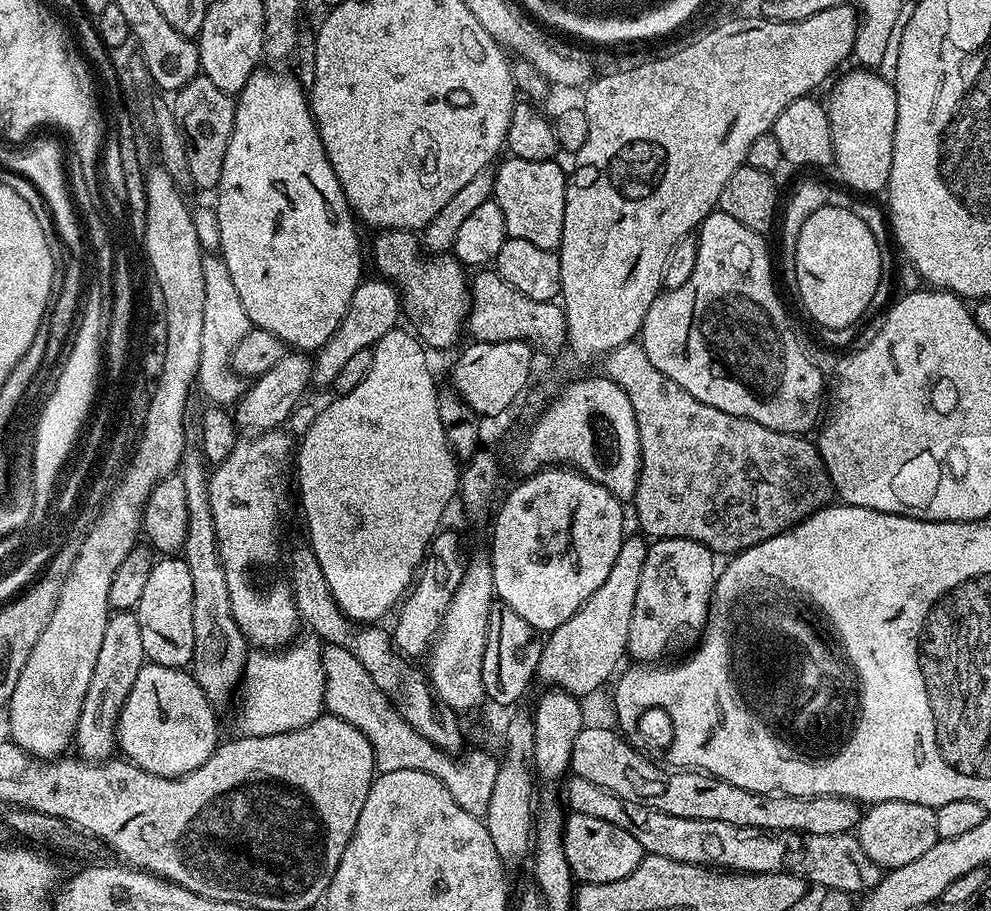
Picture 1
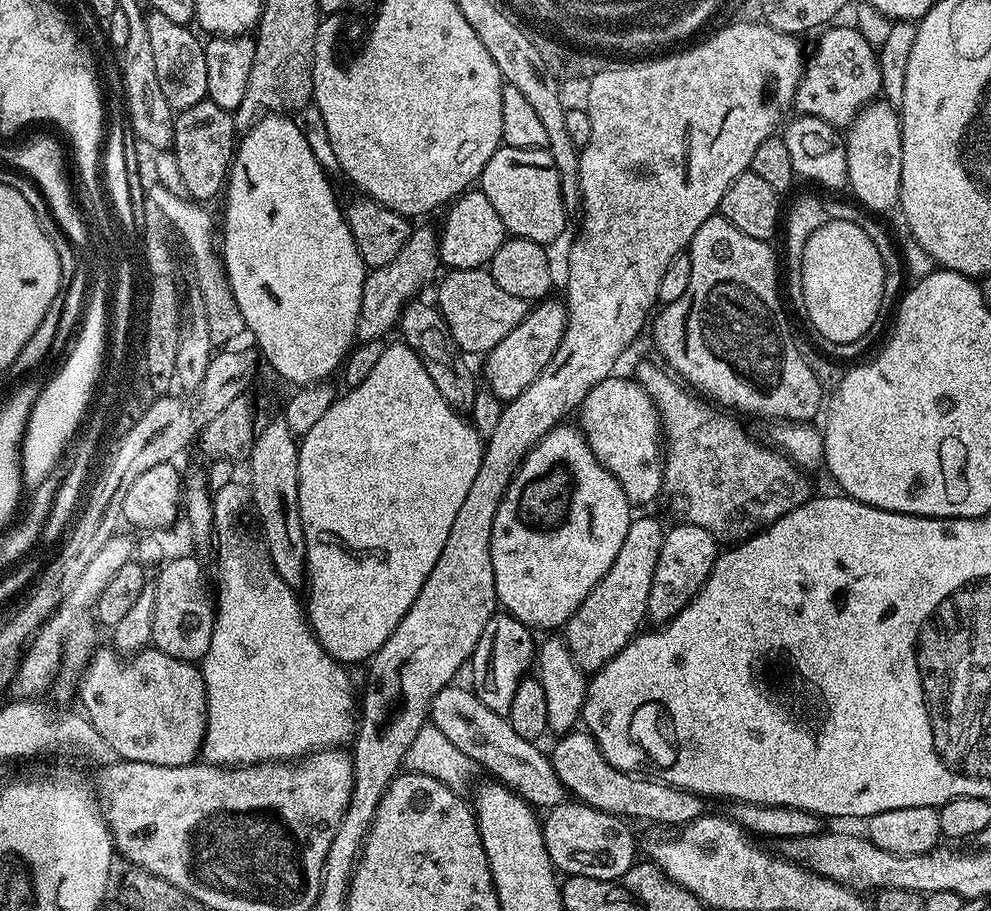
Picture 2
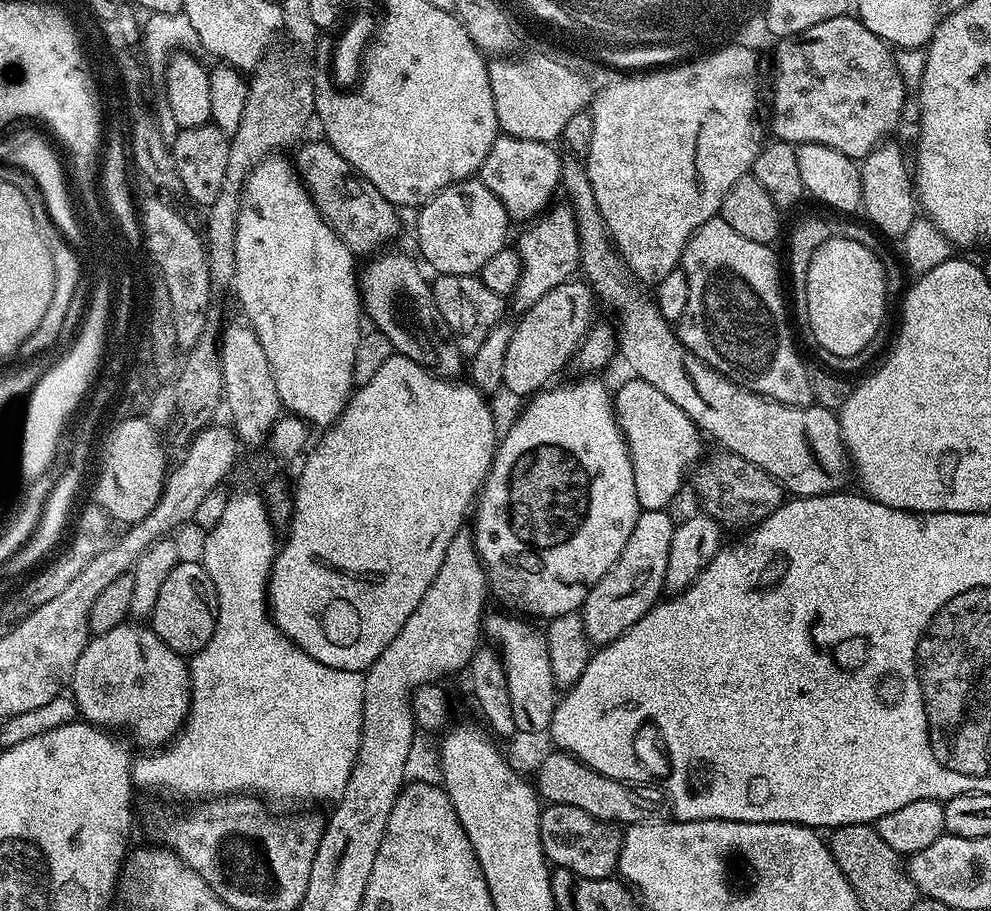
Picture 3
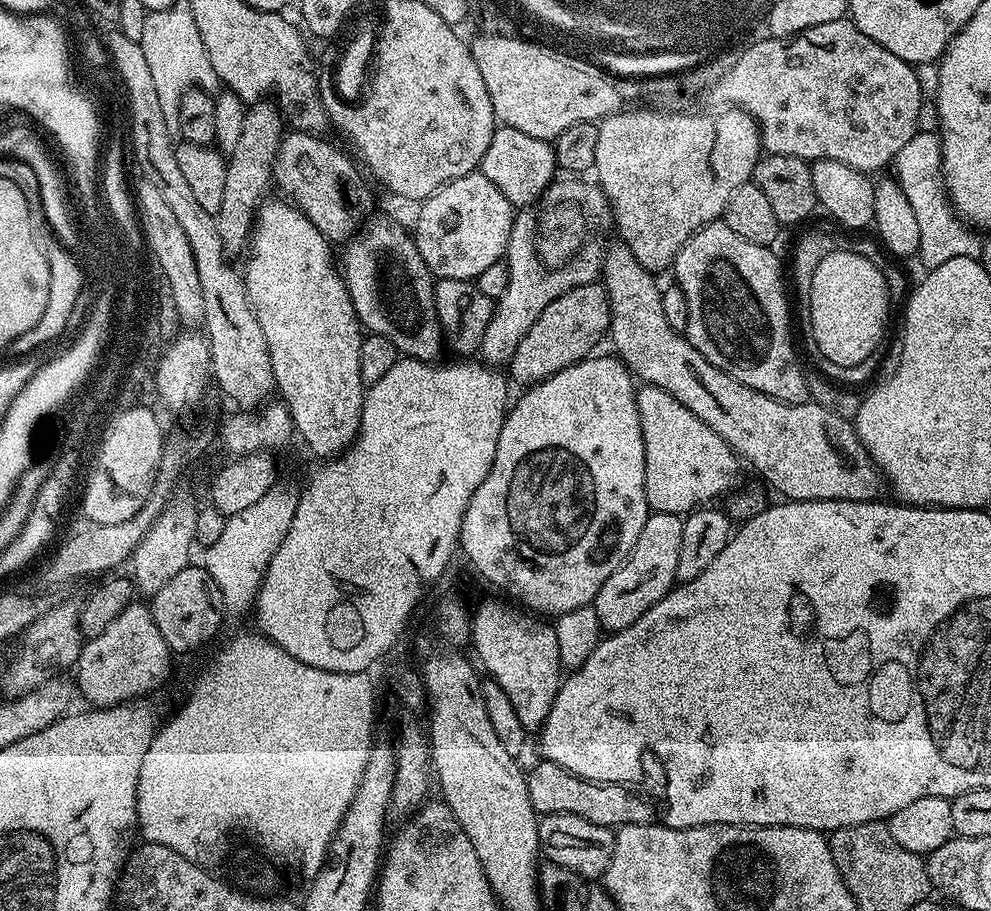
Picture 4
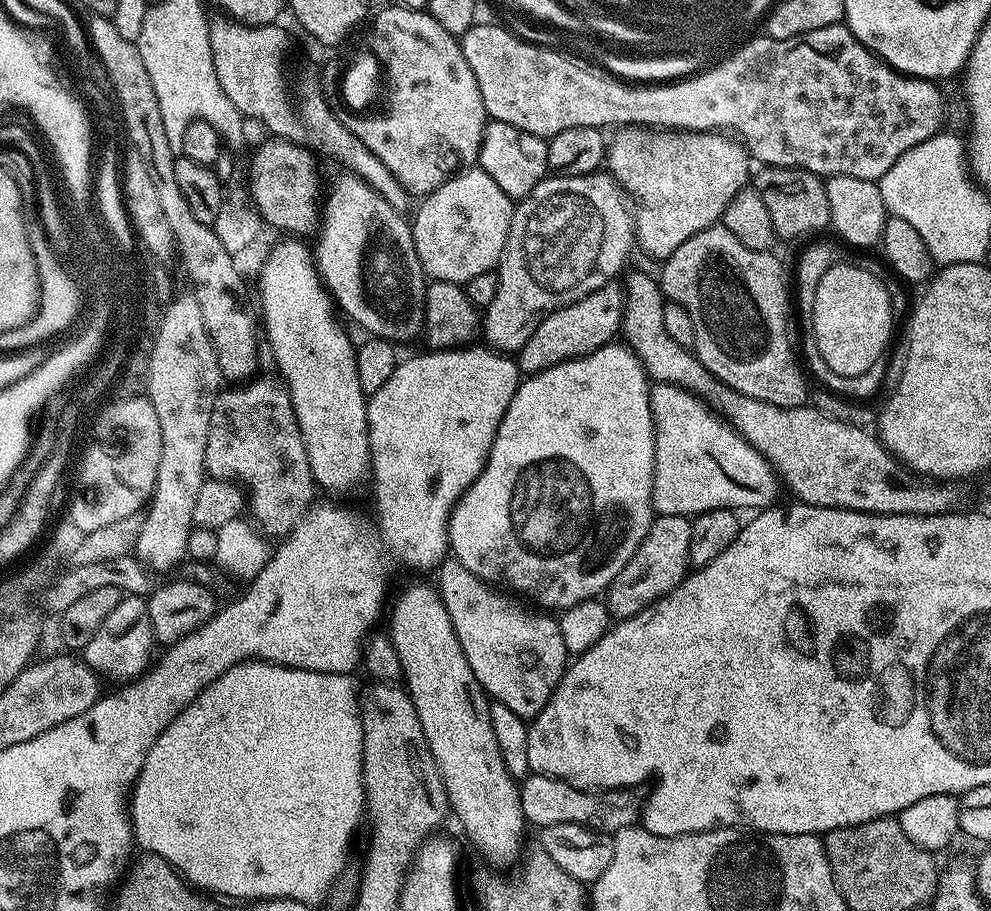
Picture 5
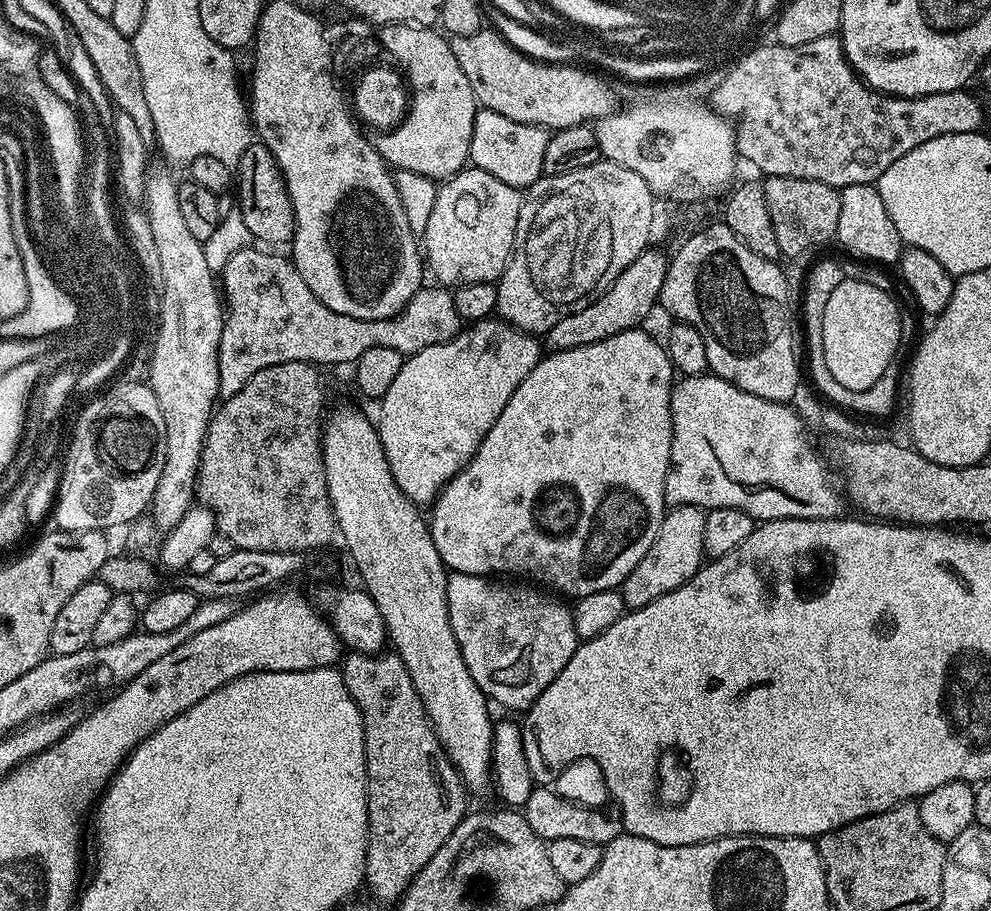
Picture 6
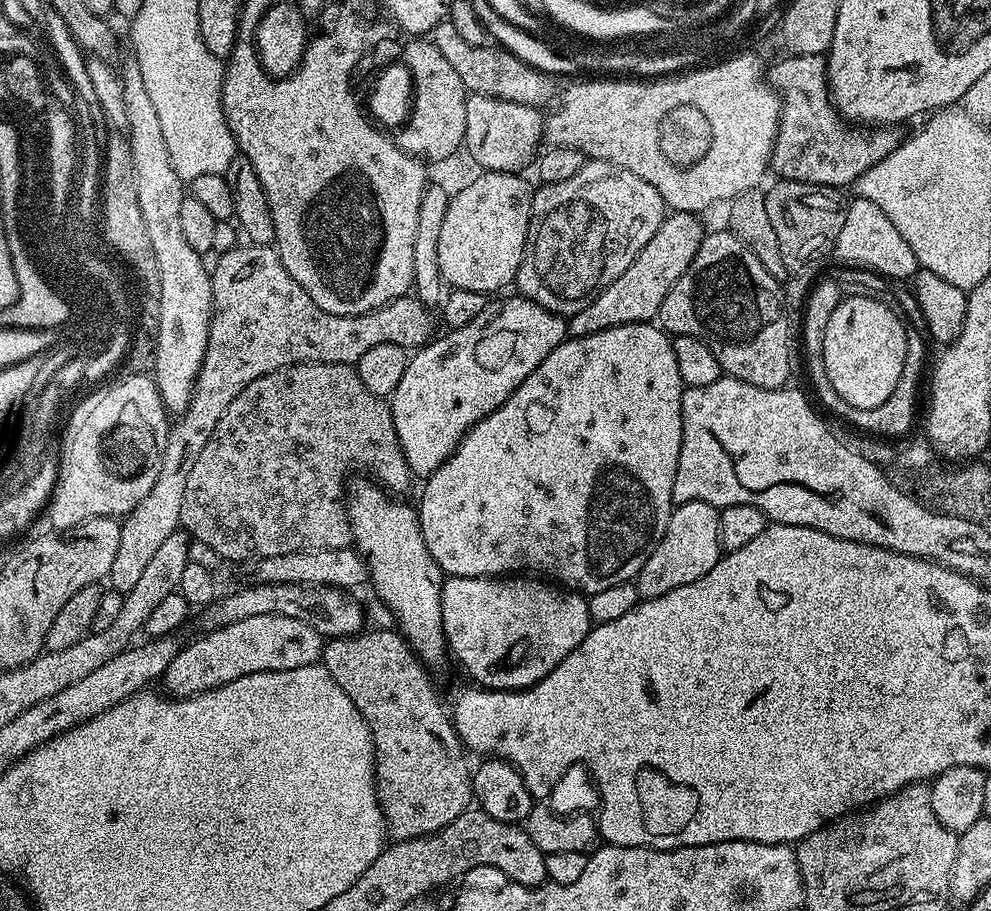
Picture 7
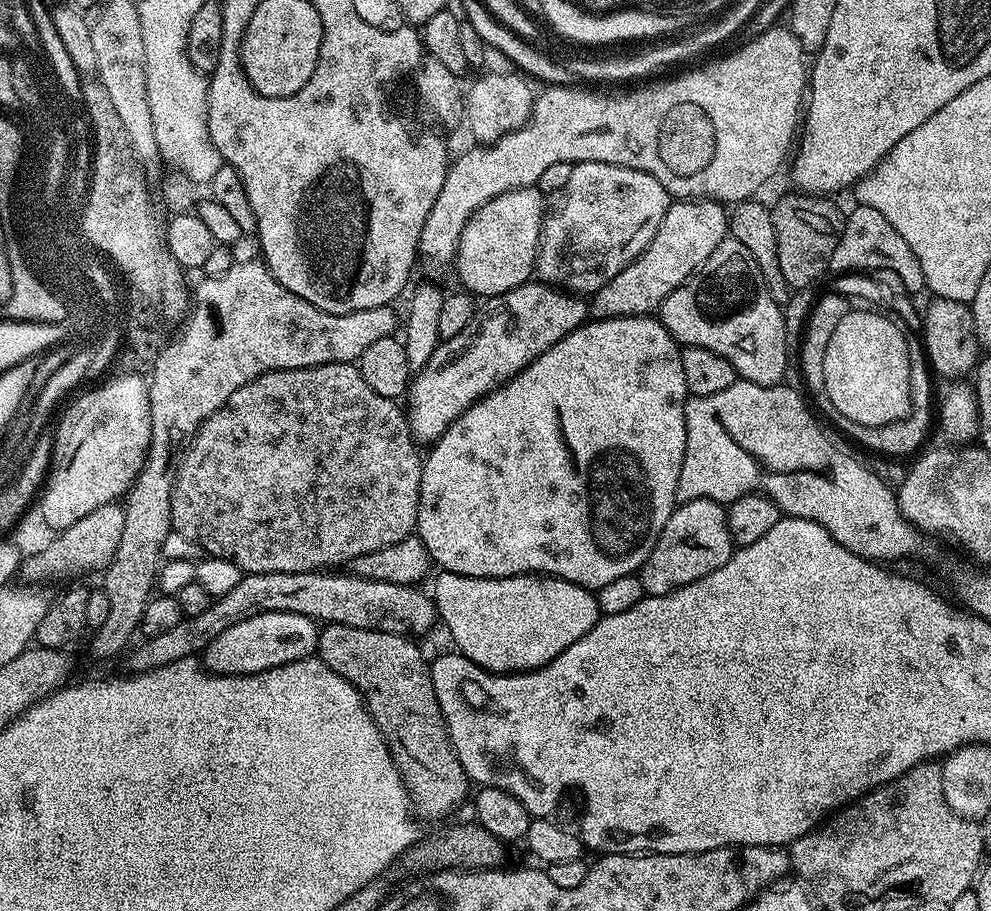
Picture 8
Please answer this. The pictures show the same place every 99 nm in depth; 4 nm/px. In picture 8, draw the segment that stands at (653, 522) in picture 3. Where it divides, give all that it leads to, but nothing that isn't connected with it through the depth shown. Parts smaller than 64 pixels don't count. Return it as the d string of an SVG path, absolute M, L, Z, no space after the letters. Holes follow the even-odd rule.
M716 500L677 503L666 526L662 526L658 542L654 542L654 550L650 550L646 562L638 570L644 594L661 596L682 586L690 586L690 582L698 582L698 578L706 578L706 574L718 570L731 558L733 551L725 505Z

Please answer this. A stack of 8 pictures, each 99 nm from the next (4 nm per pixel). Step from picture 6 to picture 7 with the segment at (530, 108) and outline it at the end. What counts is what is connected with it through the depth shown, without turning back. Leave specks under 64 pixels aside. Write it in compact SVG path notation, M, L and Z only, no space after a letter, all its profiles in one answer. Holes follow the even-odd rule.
M451 19L442 21L431 32L430 39L434 46L438 46L446 62L450 62L450 67L458 74L458 78L462 78L469 93L506 102L518 102L538 109L543 109L544 104L551 105L557 95L557 81L551 75L531 68L522 58L516 57L503 46L470 46L470 42L465 42L458 30L454 30Z

